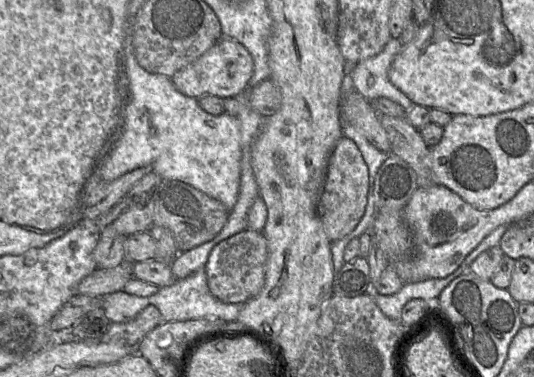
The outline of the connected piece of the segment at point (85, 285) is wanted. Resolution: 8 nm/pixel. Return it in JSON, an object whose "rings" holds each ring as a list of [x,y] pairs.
{"rings":[[[125,260],[114,268],[97,268],[83,278],[76,288],[79,295],[104,297],[122,291],[125,284],[133,277],[133,263]]]}

